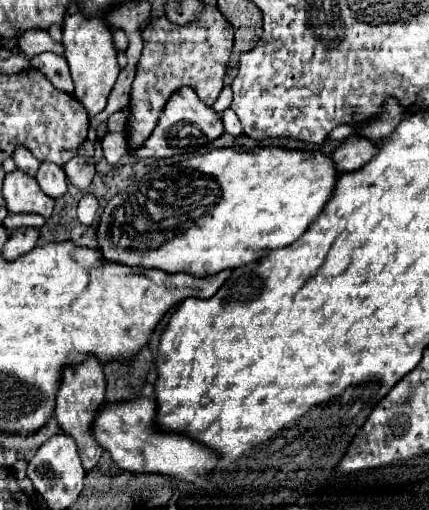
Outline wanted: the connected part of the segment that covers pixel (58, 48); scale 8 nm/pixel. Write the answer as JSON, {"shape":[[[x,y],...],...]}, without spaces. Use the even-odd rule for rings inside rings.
{"shape":[[[36,29],[36,31],[26,31],[26,33],[20,37],[18,45],[20,45],[20,51],[22,51],[24,55],[28,55],[28,57],[34,57],[34,55],[44,53],[44,51],[52,51],[52,53],[62,55],[62,43],[54,41],[46,31],[40,31],[40,29]]]}

